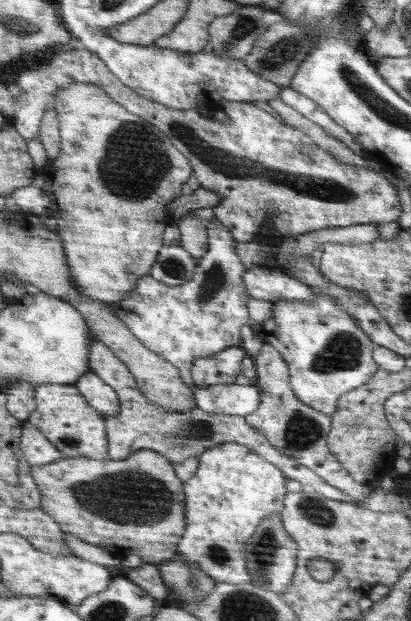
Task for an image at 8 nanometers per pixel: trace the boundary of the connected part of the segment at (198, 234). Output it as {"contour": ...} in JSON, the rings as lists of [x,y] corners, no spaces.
{"contour":[[[189,212],[176,222],[181,233],[179,244],[183,249],[187,249],[187,253],[193,257],[195,264],[199,264],[207,253],[209,245],[205,220]]]}

